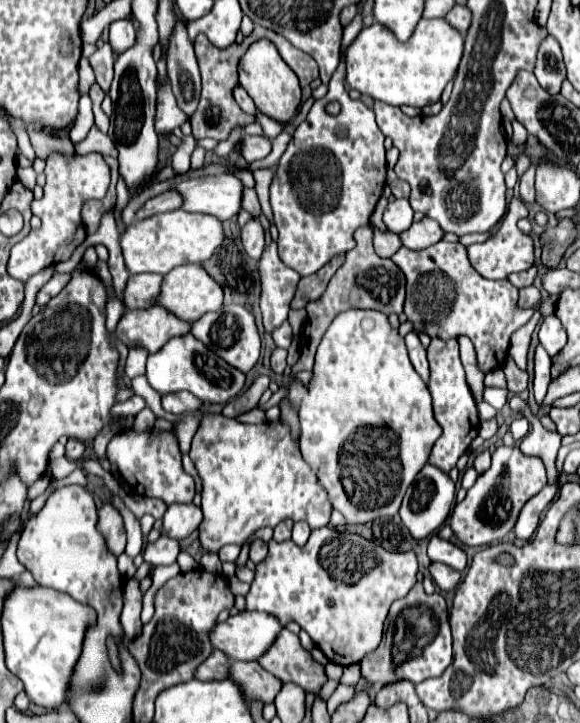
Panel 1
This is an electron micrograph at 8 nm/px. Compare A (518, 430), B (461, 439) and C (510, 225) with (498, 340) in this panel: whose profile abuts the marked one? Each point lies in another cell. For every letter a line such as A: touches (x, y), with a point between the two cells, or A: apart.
A: apart
B: touches (442, 339)
C: touches (478, 271)

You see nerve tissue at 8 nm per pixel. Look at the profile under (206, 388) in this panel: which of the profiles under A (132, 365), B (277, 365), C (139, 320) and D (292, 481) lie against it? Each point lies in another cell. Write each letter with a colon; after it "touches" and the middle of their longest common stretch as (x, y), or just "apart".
A: touches (145, 363)
B: apart
C: touches (168, 341)
D: touches (152, 386)

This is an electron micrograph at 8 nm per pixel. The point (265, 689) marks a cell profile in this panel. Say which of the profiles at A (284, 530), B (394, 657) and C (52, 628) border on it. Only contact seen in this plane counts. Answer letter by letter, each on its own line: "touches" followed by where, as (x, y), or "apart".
A: apart
B: apart
C: apart

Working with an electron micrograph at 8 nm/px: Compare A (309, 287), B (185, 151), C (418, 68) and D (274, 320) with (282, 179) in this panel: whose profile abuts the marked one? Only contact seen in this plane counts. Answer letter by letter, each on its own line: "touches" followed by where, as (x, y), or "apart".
A: touches (323, 264)
B: apart
C: touches (345, 72)
D: touches (284, 262)

